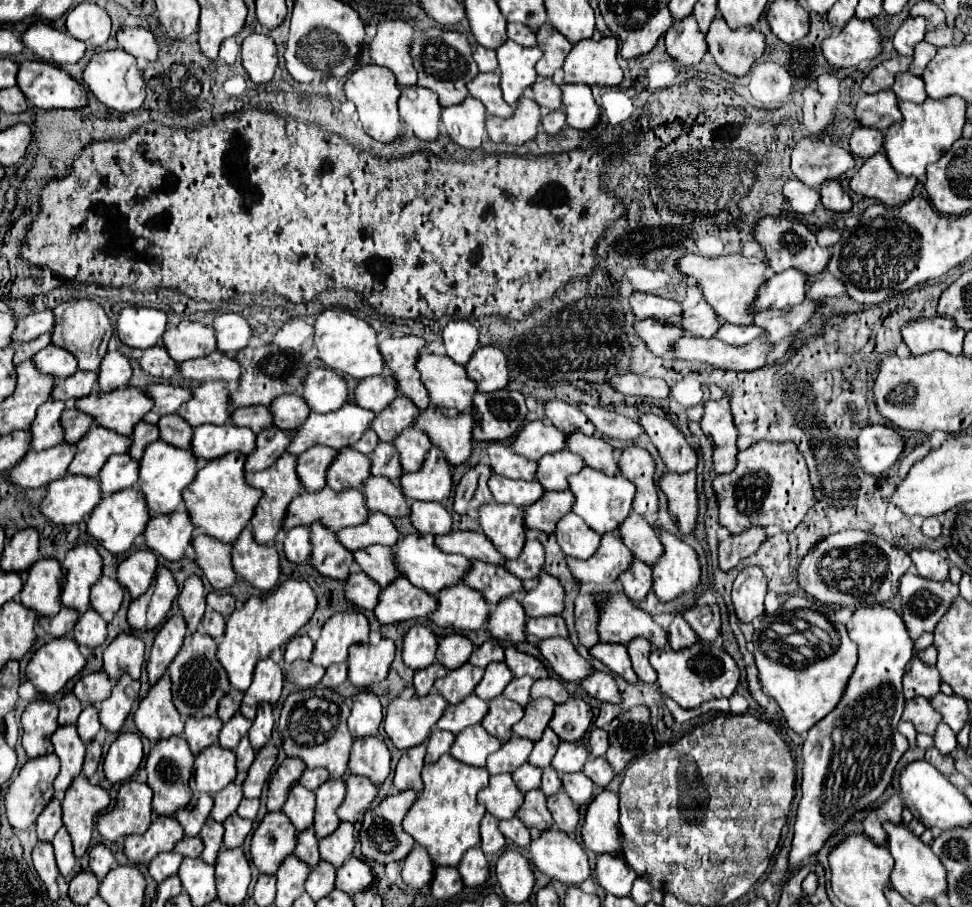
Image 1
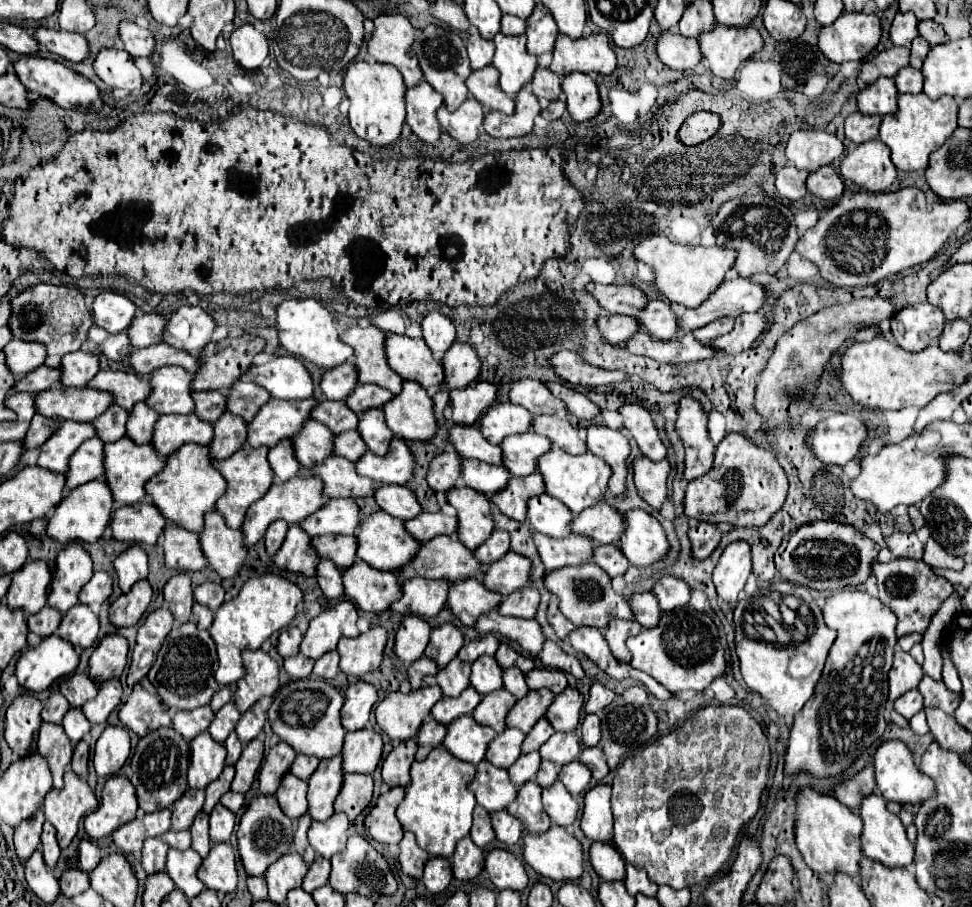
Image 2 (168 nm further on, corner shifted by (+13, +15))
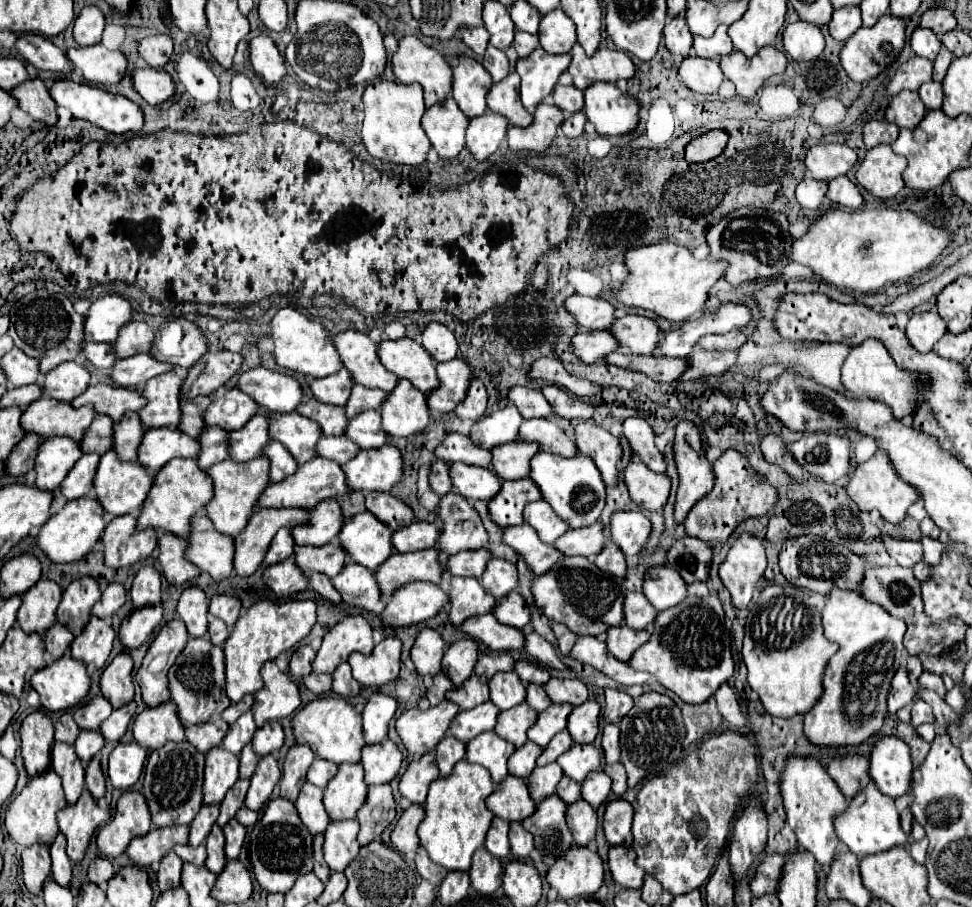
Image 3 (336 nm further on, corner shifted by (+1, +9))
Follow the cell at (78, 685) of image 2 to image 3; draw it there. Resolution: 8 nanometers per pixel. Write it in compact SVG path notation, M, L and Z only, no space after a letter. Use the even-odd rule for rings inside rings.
M97 696L89 704L79 706L73 712L73 718L81 730L99 730L99 726L103 724L103 720L109 718L111 712L113 712L111 704L103 696Z

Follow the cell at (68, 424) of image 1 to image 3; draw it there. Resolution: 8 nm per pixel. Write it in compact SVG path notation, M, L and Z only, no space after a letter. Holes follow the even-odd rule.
M35 434L23 436L23 440L11 450L11 454L7 458L7 474L9 476L27 474L33 468L35 456L37 456L37 444L39 444L39 436L35 436Z

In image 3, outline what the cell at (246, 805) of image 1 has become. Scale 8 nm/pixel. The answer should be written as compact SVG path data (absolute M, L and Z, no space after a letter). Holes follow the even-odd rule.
M243 806L243 808L241 808L241 810L239 810L239 814L237 814L237 816L235 816L235 818L237 818L237 820L239 820L239 822L241 822L241 824L243 824L243 826L245 826L245 828L247 828L247 826L253 826L253 824L255 824L255 822L257 822L257 820L259 820L259 814L257 814L257 812L253 812L253 810L249 810L249 808L245 808L245 806Z

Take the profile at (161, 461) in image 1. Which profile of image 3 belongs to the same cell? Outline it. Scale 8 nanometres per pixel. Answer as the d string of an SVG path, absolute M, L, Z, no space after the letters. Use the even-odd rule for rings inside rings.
M109 450L107 454L101 456L99 466L95 470L95 478L93 478L93 492L97 502L103 506L103 510L107 514L113 516L121 516L121 514L131 514L137 516L141 510L141 504L145 500L145 496L149 494L149 488L153 484L153 476L147 474L147 470L139 464L133 462L119 462L119 458L115 456L113 450Z

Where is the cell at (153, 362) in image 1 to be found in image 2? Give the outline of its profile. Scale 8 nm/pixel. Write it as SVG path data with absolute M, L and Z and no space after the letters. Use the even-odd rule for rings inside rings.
M119 332L119 334L111 334L103 344L101 344L101 352L109 358L109 360L127 360L127 356L131 354L131 342L127 340L127 332Z

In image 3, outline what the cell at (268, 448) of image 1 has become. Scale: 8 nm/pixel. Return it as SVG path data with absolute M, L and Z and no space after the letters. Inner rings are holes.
M207 426L203 430L203 434L197 436L199 442L199 458L197 458L197 466L201 470L207 470L211 464L221 462L227 458L227 434L225 430L217 428L217 426Z

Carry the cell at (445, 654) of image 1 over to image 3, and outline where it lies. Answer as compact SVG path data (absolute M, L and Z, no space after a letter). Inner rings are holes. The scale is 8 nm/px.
M471 638L451 644L443 656L443 674L447 674L455 686L461 686L473 674L477 656L479 648L477 642Z

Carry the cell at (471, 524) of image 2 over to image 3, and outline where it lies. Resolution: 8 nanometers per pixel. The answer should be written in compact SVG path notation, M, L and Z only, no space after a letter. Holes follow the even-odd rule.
M449 492L441 496L437 504L437 518L441 520L437 546L443 554L451 556L462 550L473 551L487 546L487 532L481 518L475 508L461 498L461 494Z

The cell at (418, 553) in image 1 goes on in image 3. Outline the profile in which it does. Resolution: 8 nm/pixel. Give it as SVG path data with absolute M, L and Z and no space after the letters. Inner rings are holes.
M361 512L351 520L345 520L337 540L353 562L371 572L375 572L393 554L391 530L387 530L387 526L371 512Z

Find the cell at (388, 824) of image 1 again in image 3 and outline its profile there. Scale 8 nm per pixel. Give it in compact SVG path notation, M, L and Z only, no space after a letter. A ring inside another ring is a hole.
M419 804L409 806L401 814L401 818L399 818L399 822L391 834L391 842L401 854L415 854L417 852L417 848L419 848L417 826L421 824L423 818L425 818L425 810Z

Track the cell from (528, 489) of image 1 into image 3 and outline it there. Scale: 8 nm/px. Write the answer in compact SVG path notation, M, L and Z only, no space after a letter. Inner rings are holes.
M455 462L449 468L453 488L467 498L469 502L475 500L491 500L501 490L501 480L493 470L479 468L479 466L467 466L463 462Z

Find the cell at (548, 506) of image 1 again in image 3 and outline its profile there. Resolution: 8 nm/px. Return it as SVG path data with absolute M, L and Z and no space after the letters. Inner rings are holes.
M531 478L521 480L507 480L501 484L499 494L487 502L491 520L505 528L517 526L523 522L523 506L541 498L539 488L531 482Z

